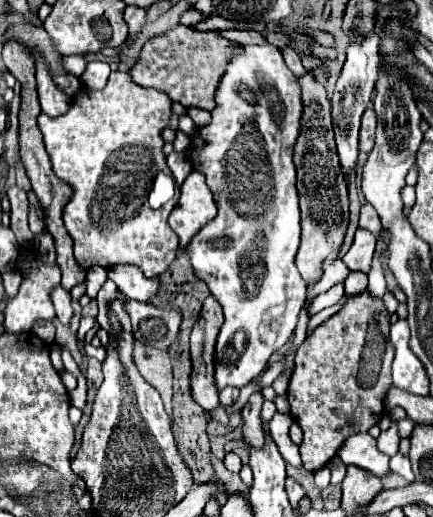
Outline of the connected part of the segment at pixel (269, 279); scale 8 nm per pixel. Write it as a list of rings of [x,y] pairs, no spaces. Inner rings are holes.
[[[269,44],[241,46],[241,50],[227,60],[227,68],[215,94],[211,122],[207,126],[195,126],[191,146],[187,150],[193,170],[205,174],[207,186],[211,188],[217,204],[217,216],[191,238],[187,252],[195,276],[209,286],[209,292],[219,300],[225,314],[215,348],[215,382],[219,390],[225,386],[243,388],[259,376],[265,370],[269,356],[291,338],[305,304],[307,282],[295,266],[301,226],[293,146],[299,136],[301,112],[301,88],[293,72],[285,66],[281,50]],[[241,202],[257,202],[257,210],[243,216],[239,212]]]

